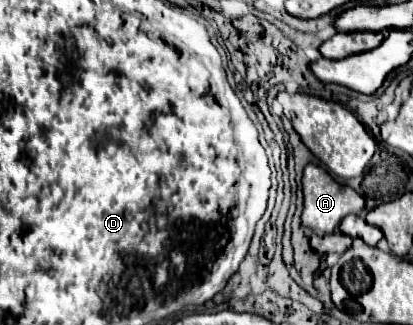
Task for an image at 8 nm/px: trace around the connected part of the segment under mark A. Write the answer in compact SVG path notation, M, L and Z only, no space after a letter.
M309 163L303 171L303 195L305 195L305 207L301 213L301 223L309 229L313 229L317 235L333 233L341 219L351 213L361 213L365 207L365 199L351 187L337 183L323 167Z

